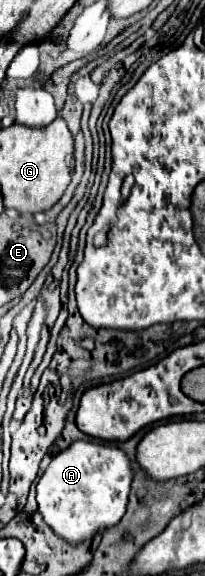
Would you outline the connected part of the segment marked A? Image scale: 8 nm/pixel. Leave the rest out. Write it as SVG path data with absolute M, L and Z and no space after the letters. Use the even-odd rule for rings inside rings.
M78 440L54 456L42 478L38 480L38 510L56 536L68 544L84 544L98 532L104 534L116 526L126 512L132 468L128 456L118 446L104 446Z

